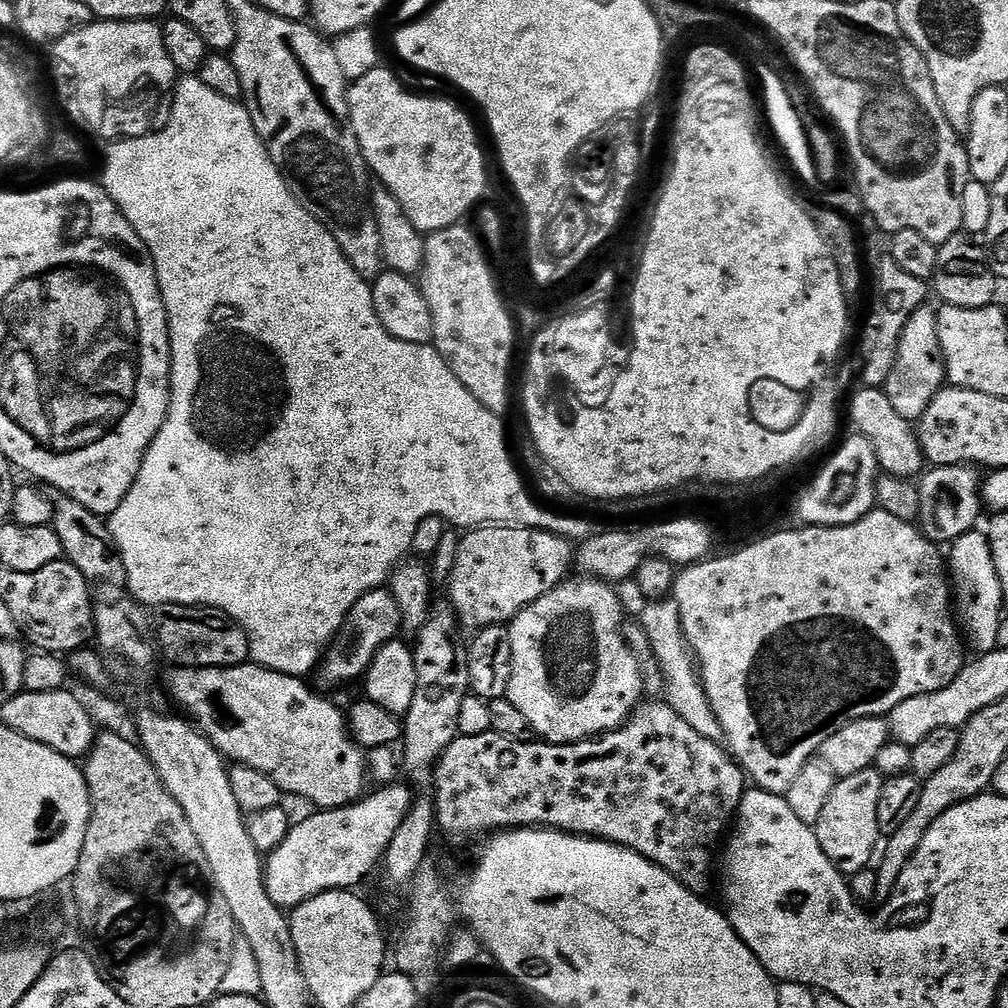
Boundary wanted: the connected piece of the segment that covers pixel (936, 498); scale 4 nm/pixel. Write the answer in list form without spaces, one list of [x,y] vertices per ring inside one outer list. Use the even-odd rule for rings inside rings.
[[[970,464],[954,466],[932,466],[919,477],[920,519],[919,527],[925,536],[933,542],[951,542],[962,534],[977,527],[976,519],[982,513],[981,469]]]

